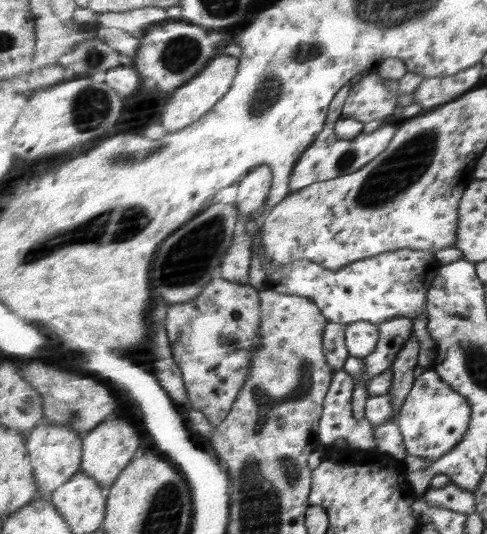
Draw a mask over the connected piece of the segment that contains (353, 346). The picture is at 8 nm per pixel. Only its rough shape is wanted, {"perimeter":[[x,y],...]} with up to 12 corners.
{"perimeter":[[353,322],[344,329],[350,357],[364,358],[379,343],[379,327]]}

